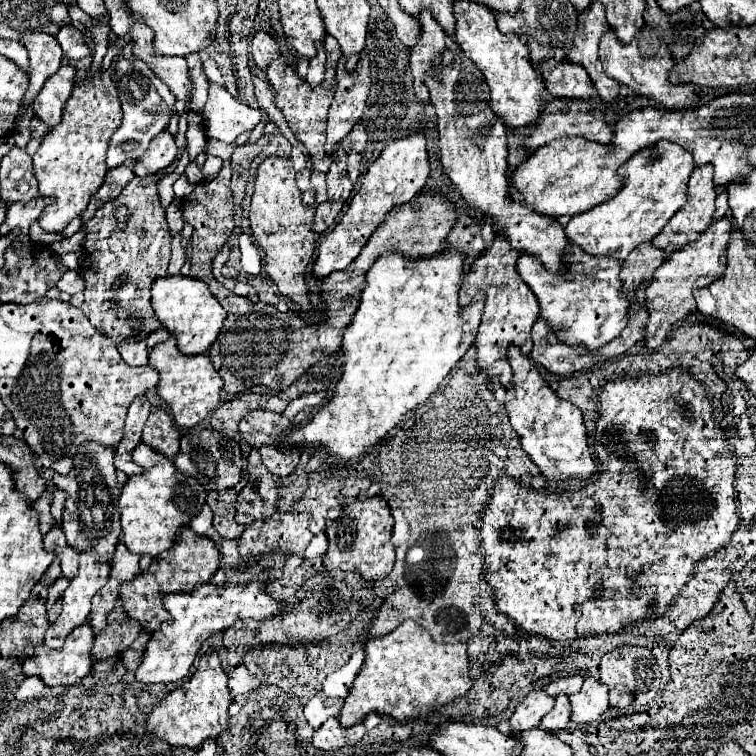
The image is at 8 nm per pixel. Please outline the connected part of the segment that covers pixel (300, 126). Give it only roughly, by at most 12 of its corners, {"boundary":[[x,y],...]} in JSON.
{"boundary":[[276,59],[276,89],[292,133],[314,161],[324,147],[334,89],[310,89]]}

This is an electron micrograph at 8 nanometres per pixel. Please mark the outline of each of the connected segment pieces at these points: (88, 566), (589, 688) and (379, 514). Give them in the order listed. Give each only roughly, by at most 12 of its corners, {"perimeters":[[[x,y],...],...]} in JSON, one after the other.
{"perimeters":[[[79,556],[78,575],[62,595],[62,613],[44,645],[62,649],[70,631],[86,623],[90,599],[108,581],[108,563]],[[586,677],[570,695],[574,723],[594,723],[610,707],[606,687]],[[358,497],[326,527],[324,567],[386,577],[394,517]]]}

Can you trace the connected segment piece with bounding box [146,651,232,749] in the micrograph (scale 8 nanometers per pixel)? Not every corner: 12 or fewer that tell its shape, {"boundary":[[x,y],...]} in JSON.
{"boundary":[[214,651],[148,717],[148,731],[196,749],[228,729],[232,695]]}

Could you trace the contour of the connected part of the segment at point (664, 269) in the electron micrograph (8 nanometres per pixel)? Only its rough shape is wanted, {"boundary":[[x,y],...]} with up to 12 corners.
{"boundary":[[730,217],[674,251],[646,289],[644,341],[660,347],[724,275]]}

